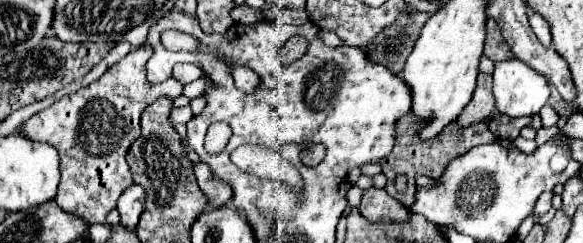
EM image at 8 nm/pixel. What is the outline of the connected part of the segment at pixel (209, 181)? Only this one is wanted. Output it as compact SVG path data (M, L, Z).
M204 163L194 167L194 175L198 179L200 191L208 197L208 205L212 209L220 209L220 207L228 205L228 201L232 199L232 189L228 187L228 183L220 183L220 179L216 179L212 175L212 171L208 171L208 167L204 167Z

